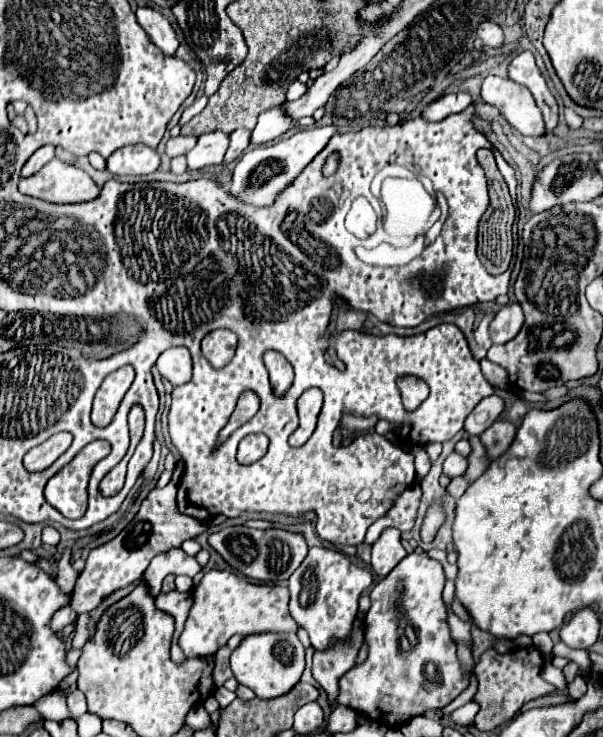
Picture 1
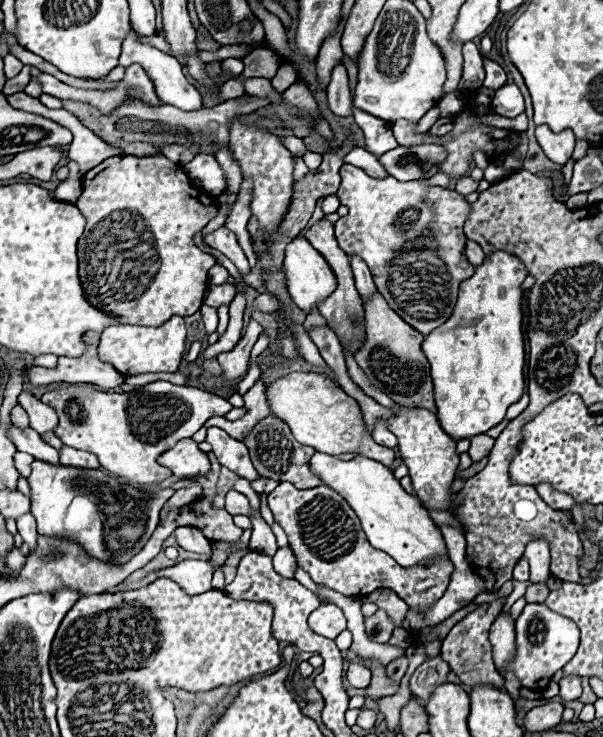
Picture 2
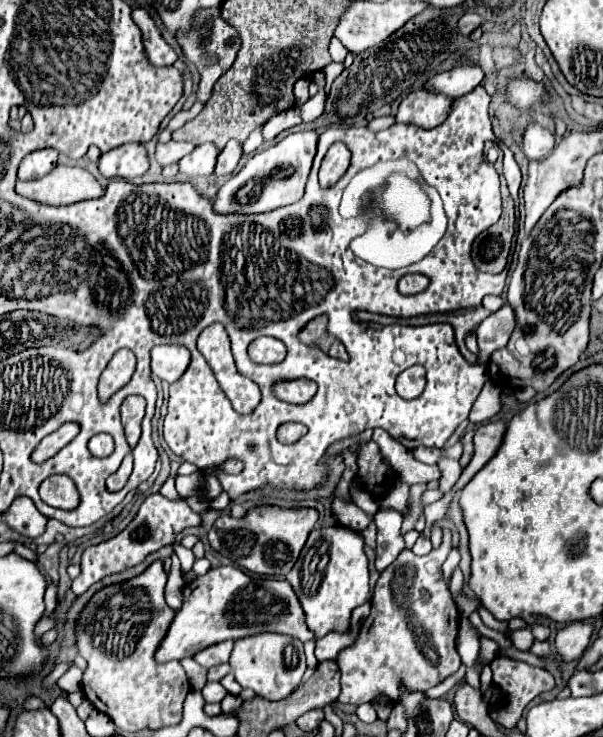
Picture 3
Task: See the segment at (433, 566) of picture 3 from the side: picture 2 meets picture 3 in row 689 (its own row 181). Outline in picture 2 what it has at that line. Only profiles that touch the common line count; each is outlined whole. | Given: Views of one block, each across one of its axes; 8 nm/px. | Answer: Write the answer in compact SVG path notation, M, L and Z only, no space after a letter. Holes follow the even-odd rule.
M344 164L340 176L342 184L336 196L340 198L340 204L350 210L338 220L338 224L334 224L340 248L350 256L360 256L368 264L378 292L388 306L426 336L450 318L460 282L474 272L474 266L464 256L466 236L462 232L470 214L470 202L466 202L456 190L428 186L428 178L410 182L398 182L392 176L372 178L366 170L352 164ZM420 252L434 254L434 258L442 260L448 270L406 270L406 264L416 262Z

